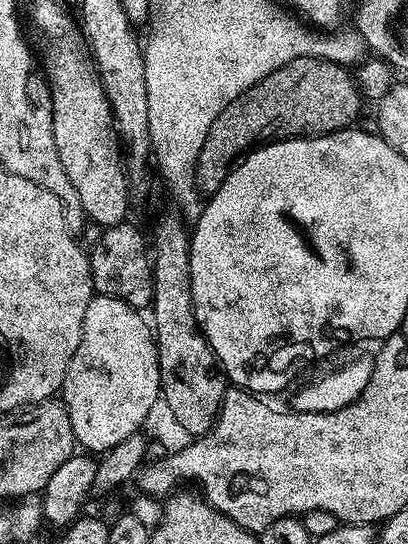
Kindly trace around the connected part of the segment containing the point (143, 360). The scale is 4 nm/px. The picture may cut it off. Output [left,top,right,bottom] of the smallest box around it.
[61,296,160,455]

